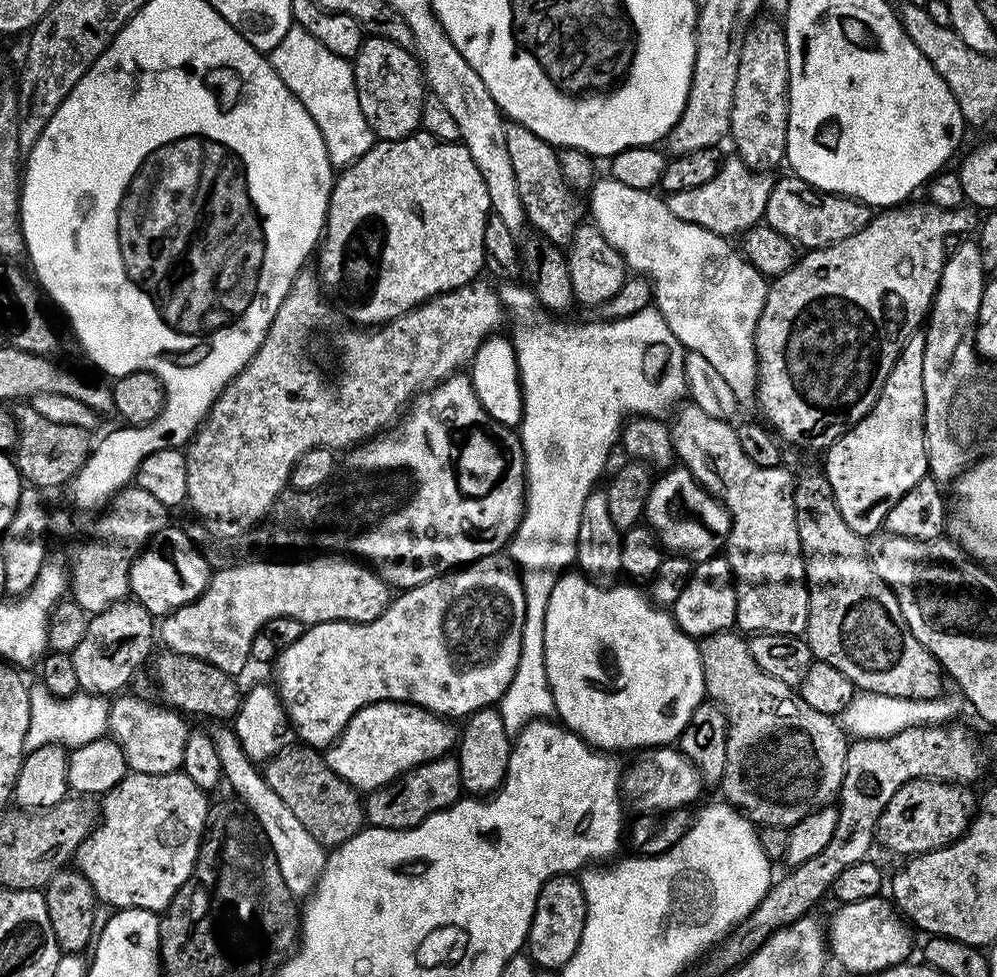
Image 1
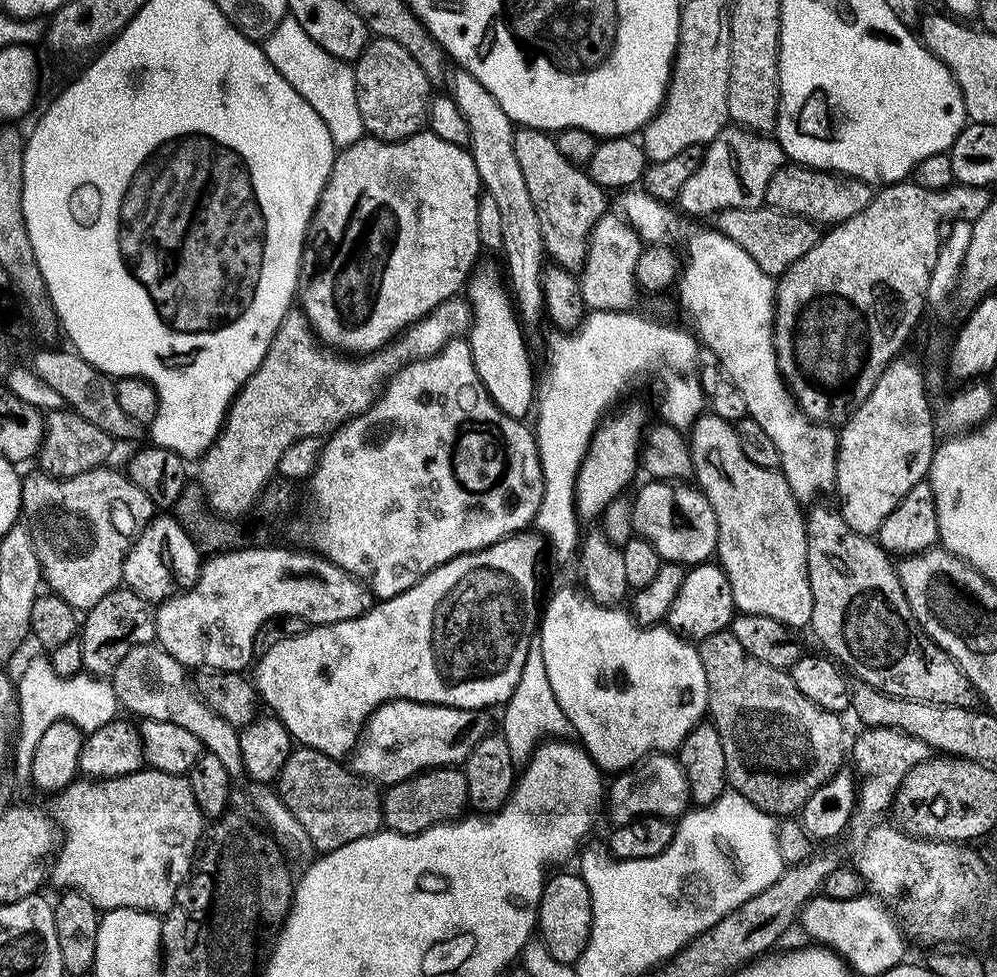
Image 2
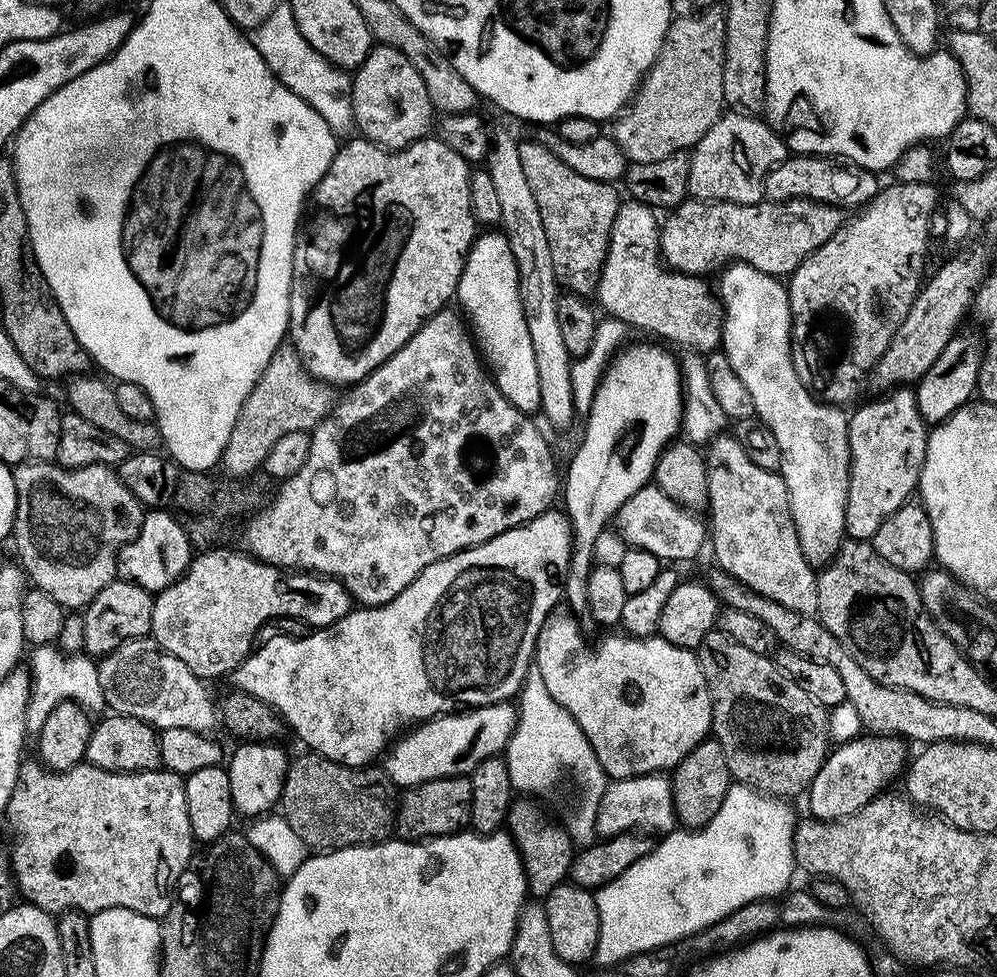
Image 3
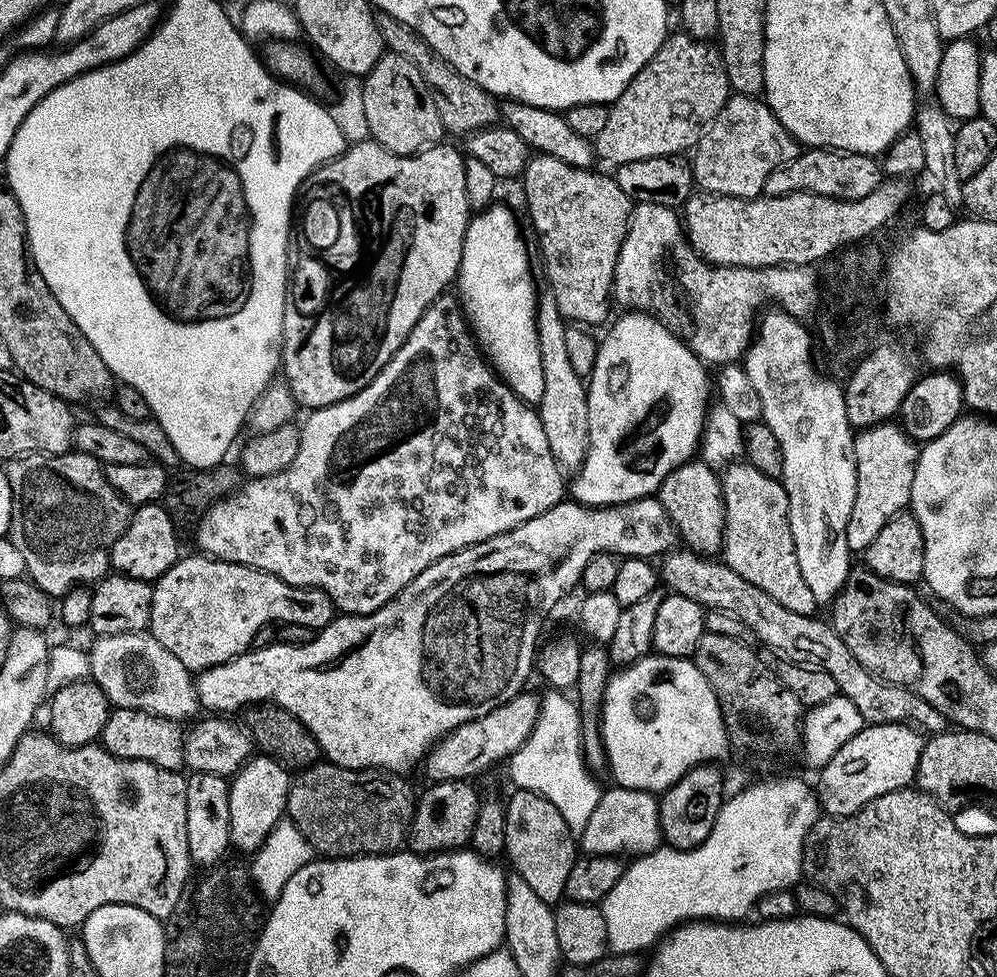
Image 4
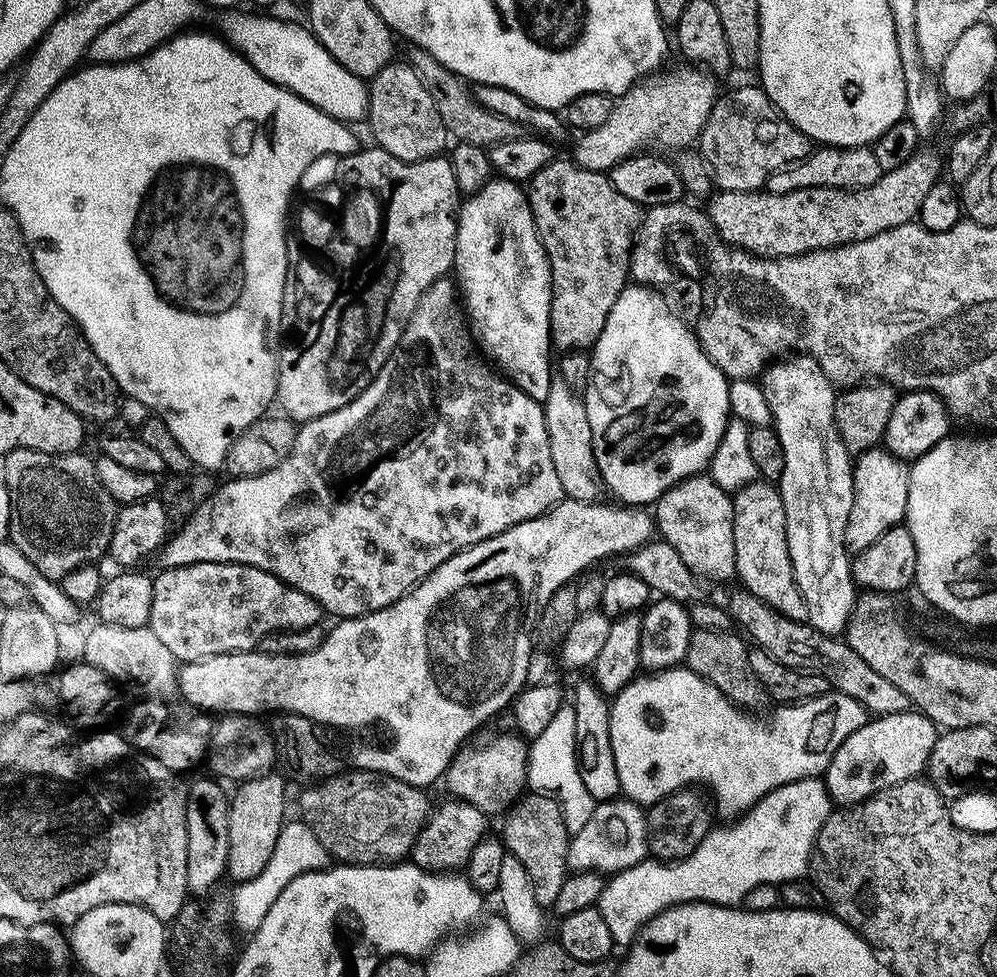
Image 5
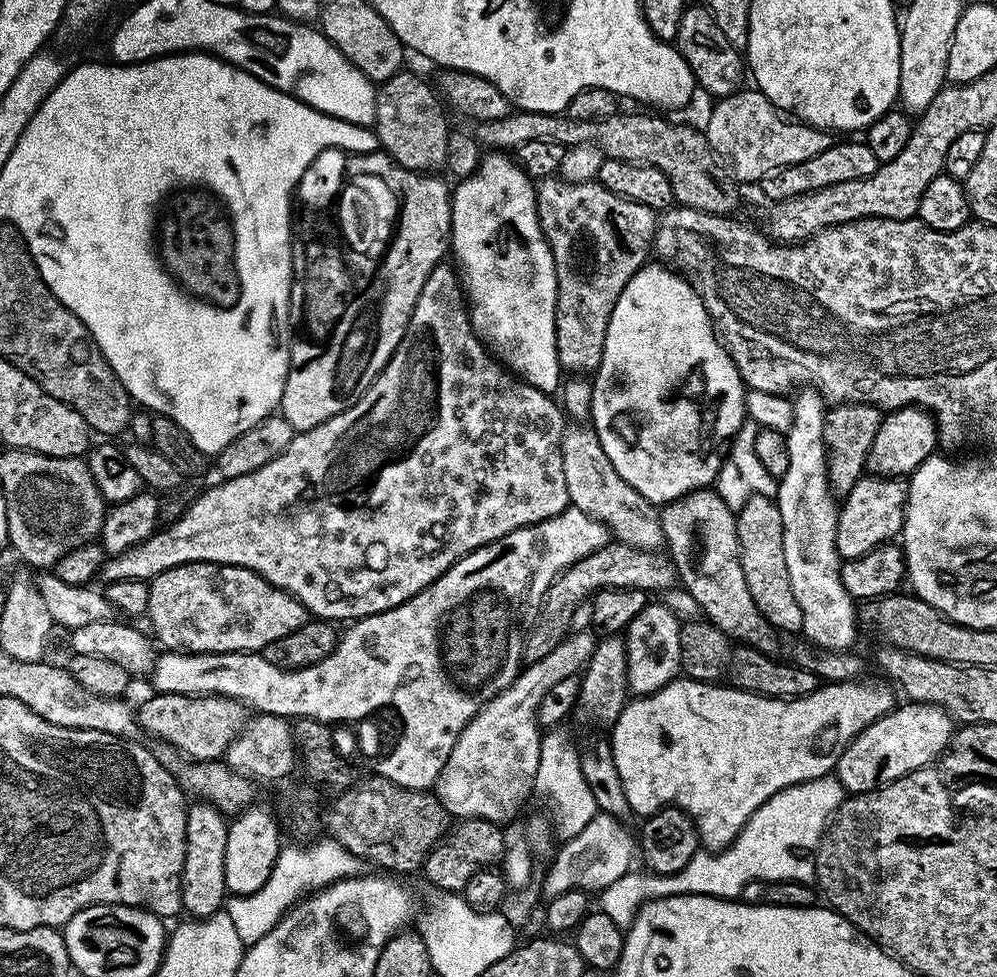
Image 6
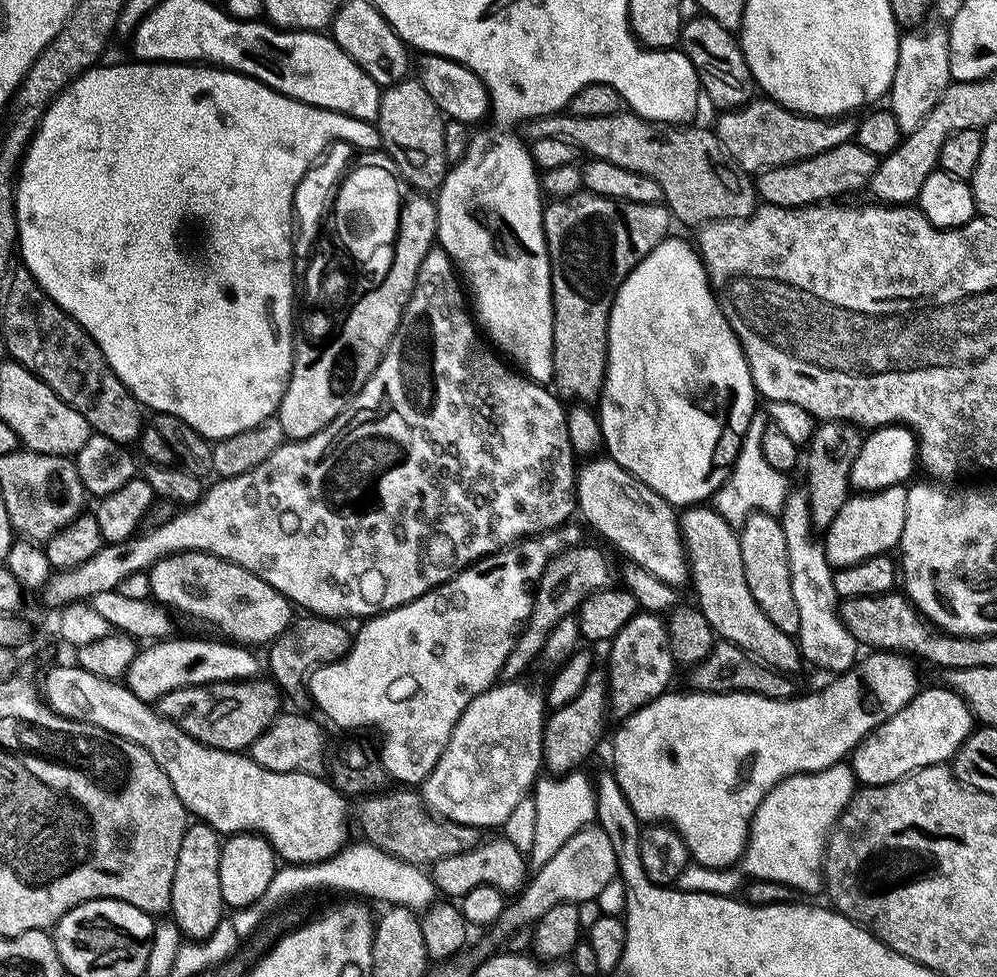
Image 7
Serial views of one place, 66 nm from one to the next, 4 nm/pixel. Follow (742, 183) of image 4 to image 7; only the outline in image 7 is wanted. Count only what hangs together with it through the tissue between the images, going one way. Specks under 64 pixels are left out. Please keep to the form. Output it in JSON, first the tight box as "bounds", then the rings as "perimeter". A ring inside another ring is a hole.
{"bounds":[714,98,858,174],"perimeter":[[[753,98],[740,108],[721,111],[717,116],[720,117],[714,123],[714,131],[721,149],[735,167],[749,174],[826,154],[826,150],[834,150],[834,146],[849,143],[856,135],[858,123],[852,114],[835,118],[804,116],[767,98]]]}

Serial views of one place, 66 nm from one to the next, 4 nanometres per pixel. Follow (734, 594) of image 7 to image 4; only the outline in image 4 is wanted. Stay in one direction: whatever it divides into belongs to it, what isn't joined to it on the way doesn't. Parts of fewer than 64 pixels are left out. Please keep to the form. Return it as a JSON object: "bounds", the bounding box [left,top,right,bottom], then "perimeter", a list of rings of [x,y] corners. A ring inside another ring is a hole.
{"bounds":[658,458,724,554],"perimeter":[[[693,458],[688,461],[686,464],[680,464],[678,467],[673,470],[670,475],[664,479],[662,483],[660,483],[660,490],[658,493],[658,499],[660,504],[666,510],[666,514],[671,518],[673,525],[676,529],[676,535],[679,537],[681,541],[685,540],[687,547],[691,549],[691,551],[697,554],[716,554],[721,551],[724,547],[724,490],[722,487],[721,477],[718,475],[718,472],[712,469],[710,466],[704,464],[704,461],[700,458]]]}

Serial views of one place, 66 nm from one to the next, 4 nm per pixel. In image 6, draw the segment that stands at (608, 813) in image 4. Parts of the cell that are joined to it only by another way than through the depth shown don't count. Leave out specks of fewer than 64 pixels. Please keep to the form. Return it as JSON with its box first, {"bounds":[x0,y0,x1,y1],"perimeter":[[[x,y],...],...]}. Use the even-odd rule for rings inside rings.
{"bounds":[543,811,634,898],"perimeter":[[[597,811],[585,827],[574,837],[565,839],[560,845],[560,853],[552,860],[552,866],[544,873],[543,895],[551,898],[566,894],[566,890],[578,890],[589,894],[599,894],[618,878],[625,876],[633,867],[634,836],[628,833],[625,821],[618,816],[611,816]]]}

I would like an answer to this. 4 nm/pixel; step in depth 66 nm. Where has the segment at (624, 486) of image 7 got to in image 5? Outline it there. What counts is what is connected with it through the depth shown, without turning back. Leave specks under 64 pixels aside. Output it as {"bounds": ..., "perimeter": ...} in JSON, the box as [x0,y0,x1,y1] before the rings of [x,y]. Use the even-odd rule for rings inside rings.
{"bounds":[543,379,602,501],"perimeter":[[[553,379],[550,394],[543,400],[546,428],[550,434],[550,454],[558,482],[562,482],[565,497],[570,500],[595,501],[602,492],[600,472],[596,469],[596,455],[592,445],[590,418],[586,418],[583,399],[566,384],[564,379]]]}

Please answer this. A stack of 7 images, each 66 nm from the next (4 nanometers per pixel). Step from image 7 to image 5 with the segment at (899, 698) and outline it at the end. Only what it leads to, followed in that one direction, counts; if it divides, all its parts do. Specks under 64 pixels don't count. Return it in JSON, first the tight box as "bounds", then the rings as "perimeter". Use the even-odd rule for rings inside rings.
{"bounds":[608,666,866,818],"perimeter":[[[686,666],[637,675],[611,701],[608,714],[610,746],[614,746],[621,793],[638,805],[651,806],[683,788],[703,786],[714,801],[717,817],[739,818],[775,788],[795,780],[811,780],[827,772],[838,746],[866,723],[863,706],[835,690],[812,700],[788,702],[777,708],[780,709],[765,720],[752,716],[756,714],[732,703],[720,689]]]}

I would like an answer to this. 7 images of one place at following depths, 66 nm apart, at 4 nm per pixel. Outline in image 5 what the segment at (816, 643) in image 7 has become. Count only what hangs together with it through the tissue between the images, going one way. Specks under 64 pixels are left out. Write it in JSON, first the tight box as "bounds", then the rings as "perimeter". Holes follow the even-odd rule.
{"bounds":[762,356,858,637],"perimeter":[[[789,356],[792,356],[789,360],[781,359],[773,363],[762,376],[762,387],[772,411],[772,424],[782,442],[782,454],[786,454],[786,470],[782,470],[782,478],[778,481],[782,506],[786,510],[786,542],[790,550],[790,562],[794,566],[794,578],[806,602],[807,623],[822,634],[839,637],[847,629],[858,595],[857,586],[852,580],[850,553],[844,544],[846,522],[850,518],[850,506],[856,493],[852,489],[854,456],[836,429],[834,410],[838,392],[832,381],[826,378],[813,356]]]}

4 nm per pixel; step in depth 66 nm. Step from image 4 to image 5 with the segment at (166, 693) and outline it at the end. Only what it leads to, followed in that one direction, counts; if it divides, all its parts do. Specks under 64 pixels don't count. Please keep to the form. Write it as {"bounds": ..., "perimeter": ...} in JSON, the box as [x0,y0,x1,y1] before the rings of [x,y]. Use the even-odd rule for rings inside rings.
{"bounds":[83,623,178,698],"perimeter":[[[97,623],[84,640],[83,663],[98,666],[113,682],[129,684],[148,698],[168,698],[178,688],[178,661],[152,629]]]}

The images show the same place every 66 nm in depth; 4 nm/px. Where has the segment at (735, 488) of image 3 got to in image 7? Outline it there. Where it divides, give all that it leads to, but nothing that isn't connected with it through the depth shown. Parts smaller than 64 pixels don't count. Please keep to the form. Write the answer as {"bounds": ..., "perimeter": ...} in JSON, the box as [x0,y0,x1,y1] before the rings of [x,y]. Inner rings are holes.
{"bounds":[738,512,798,636],"perimeter":[[[752,512],[738,528],[742,546],[742,566],[746,570],[746,586],[754,594],[754,602],[762,606],[762,614],[791,636],[798,630],[798,605],[794,603],[794,590],[790,590],[790,554],[786,550],[786,534],[779,519],[770,512]]]}

